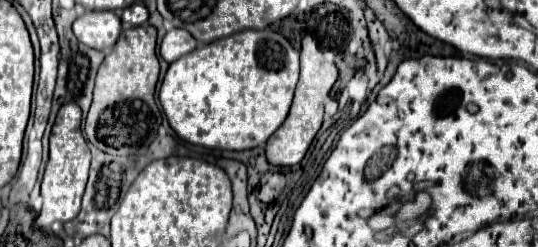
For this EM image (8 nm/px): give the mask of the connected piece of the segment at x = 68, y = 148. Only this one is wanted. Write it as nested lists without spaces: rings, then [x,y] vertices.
[[[64,104],[56,116],[50,134],[50,156],[42,178],[42,198],[44,206],[36,218],[40,228],[48,228],[54,222],[68,222],[76,218],[80,212],[80,200],[84,194],[84,186],[88,182],[91,153],[86,146],[86,140],[80,132],[80,106]]]

